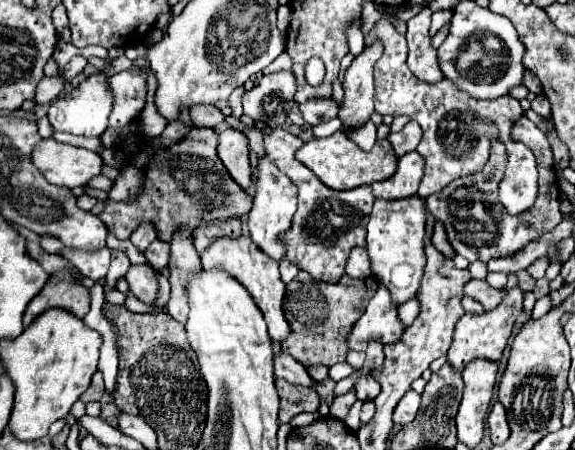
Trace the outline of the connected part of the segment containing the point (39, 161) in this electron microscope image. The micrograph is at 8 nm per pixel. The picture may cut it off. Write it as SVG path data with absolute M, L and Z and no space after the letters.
M42 139L32 151L32 161L48 183L68 189L84 187L102 171L102 157L98 153L54 139Z

